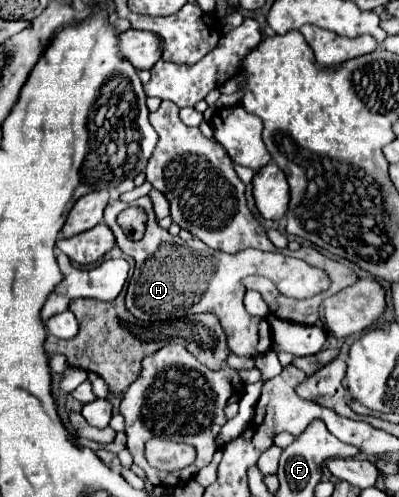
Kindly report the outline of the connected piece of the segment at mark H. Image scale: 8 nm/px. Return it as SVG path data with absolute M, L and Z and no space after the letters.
M141 197L133 205L143 207L149 215L147 233L143 239L131 241L123 235L121 227L115 221L119 215L119 201L109 201L109 205L105 207L105 223L113 229L117 247L135 259L135 273L127 287L125 301L127 309L135 313L135 317L141 321L165 321L195 313L215 313L223 325L231 353L241 357L257 357L271 349L271 329L267 329L267 319L253 317L245 311L245 287L241 285L243 277L269 275L269 279L281 294L295 299L313 297L329 287L327 275L321 269L315 269L295 257L285 257L281 253L265 253L259 249L245 249L235 255L229 255L203 245L199 239L179 243L179 237L175 239L159 227L149 197Z

